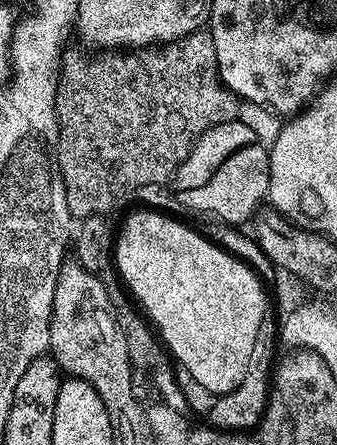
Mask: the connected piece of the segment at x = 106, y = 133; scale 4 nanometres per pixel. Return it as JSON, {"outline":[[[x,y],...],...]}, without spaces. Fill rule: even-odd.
{"outline":[[[200,30],[180,35],[172,44],[164,48],[160,46],[143,46],[138,50],[88,50],[86,47],[68,47],[59,63],[59,81],[57,82],[57,98],[55,99],[55,126],[57,139],[53,144],[53,160],[57,165],[57,176],[63,185],[63,193],[72,217],[84,218],[89,216],[106,217],[118,206],[119,200],[127,196],[127,192],[135,192],[138,188],[147,188],[150,184],[163,184],[174,177],[175,172],[185,162],[191,152],[191,147],[199,140],[200,136],[218,124],[239,119],[241,101],[238,96],[232,95],[225,89],[219,79],[217,66],[217,50],[213,50],[213,38],[210,31]]]}

